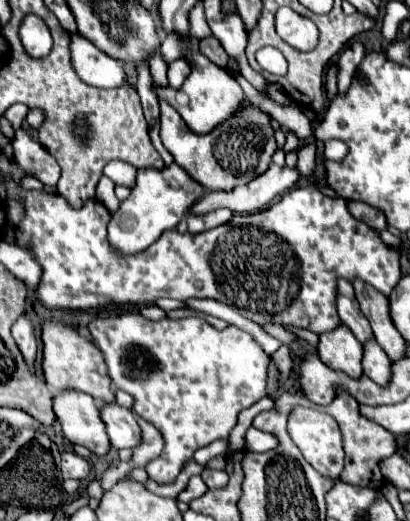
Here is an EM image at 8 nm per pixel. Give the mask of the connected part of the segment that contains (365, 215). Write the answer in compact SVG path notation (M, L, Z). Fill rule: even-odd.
M348 202L348 212L350 212L354 218L362 220L364 224L368 224L370 228L376 228L376 230L384 230L384 228L386 228L386 218L384 218L384 214L378 212L376 208L368 206L368 204ZM352 210L358 212L358 214L352 214Z

